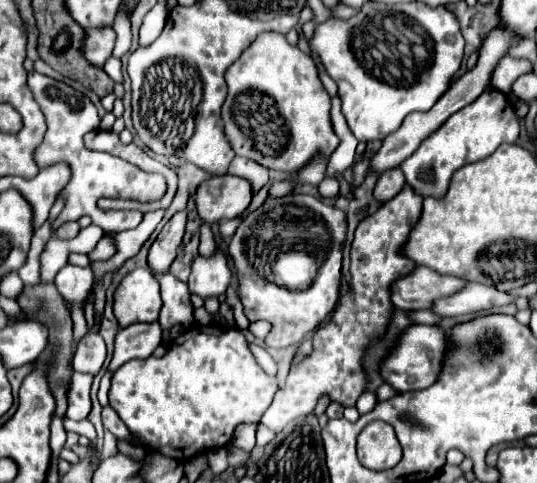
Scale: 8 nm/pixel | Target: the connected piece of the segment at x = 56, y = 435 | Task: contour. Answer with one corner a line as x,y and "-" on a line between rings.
55,416
53,418
53,424
51,424
51,450
53,450
53,458
55,460
59,460
59,452
65,446
65,438
67,438
67,434
65,434
63,422

